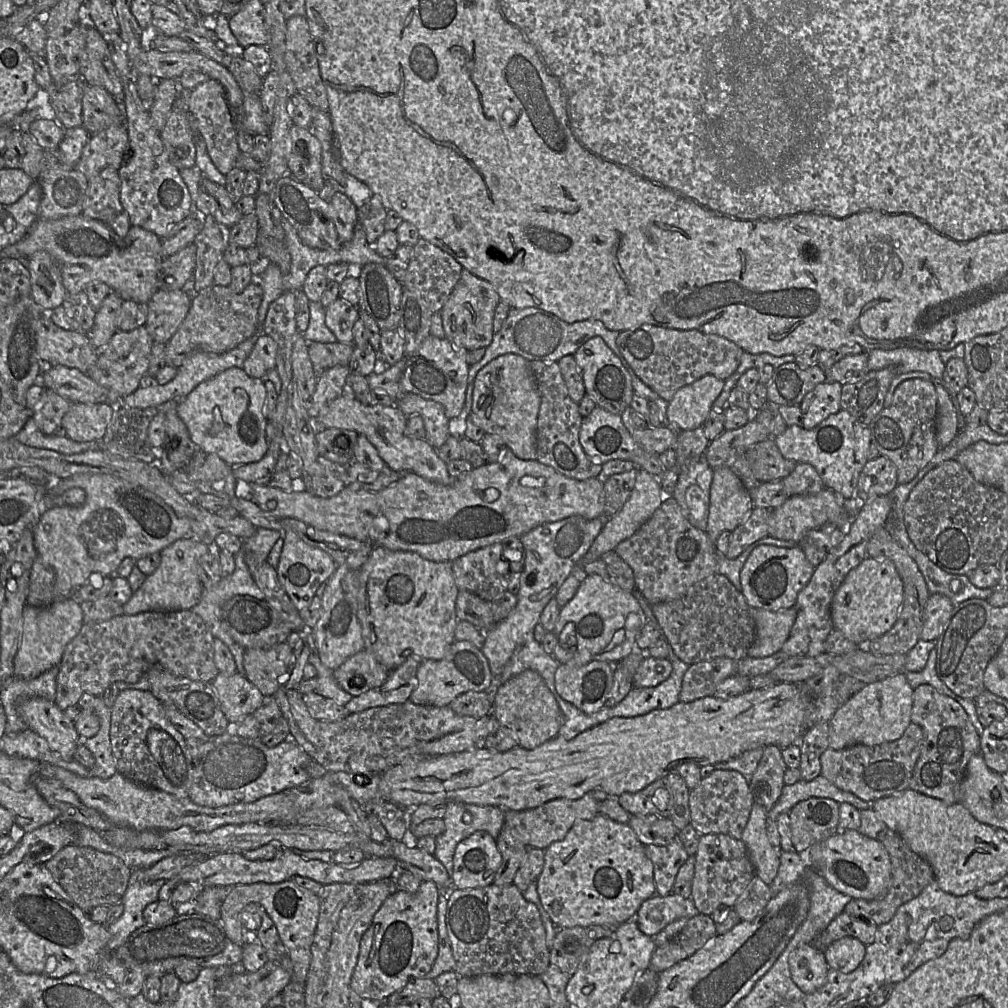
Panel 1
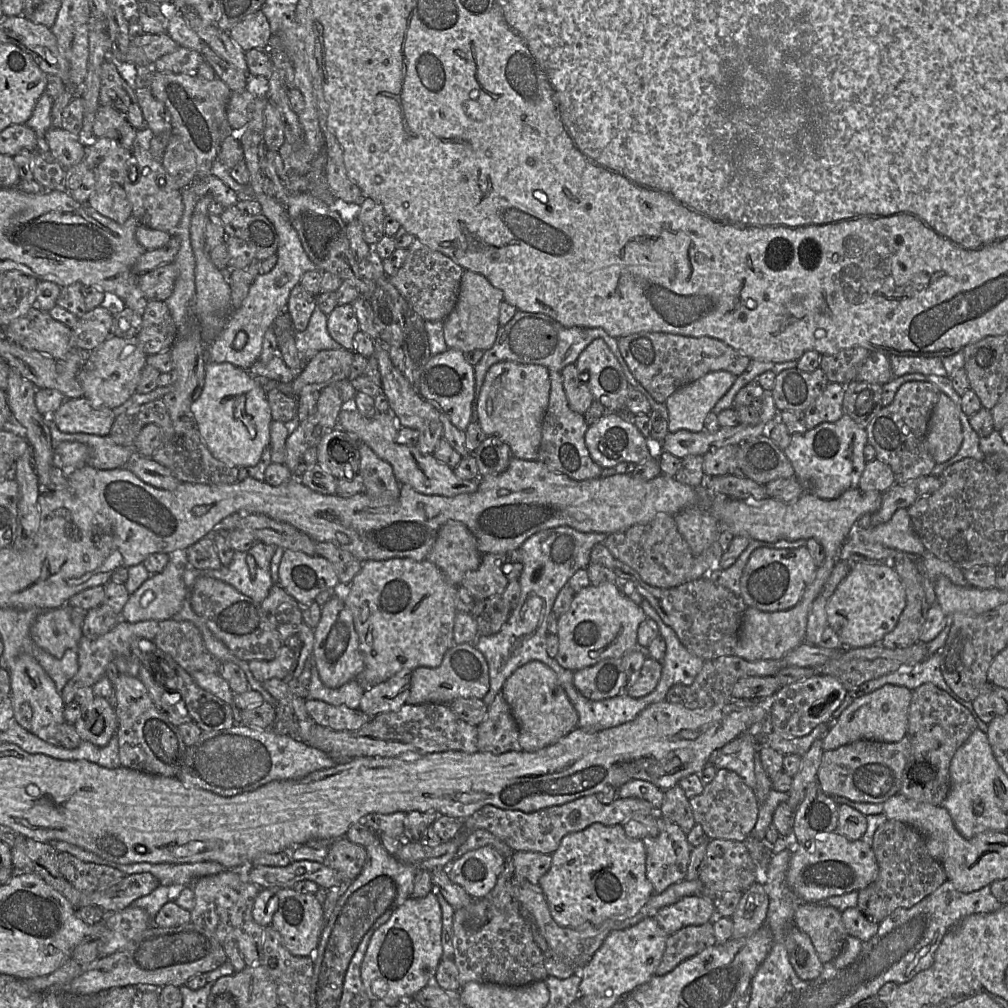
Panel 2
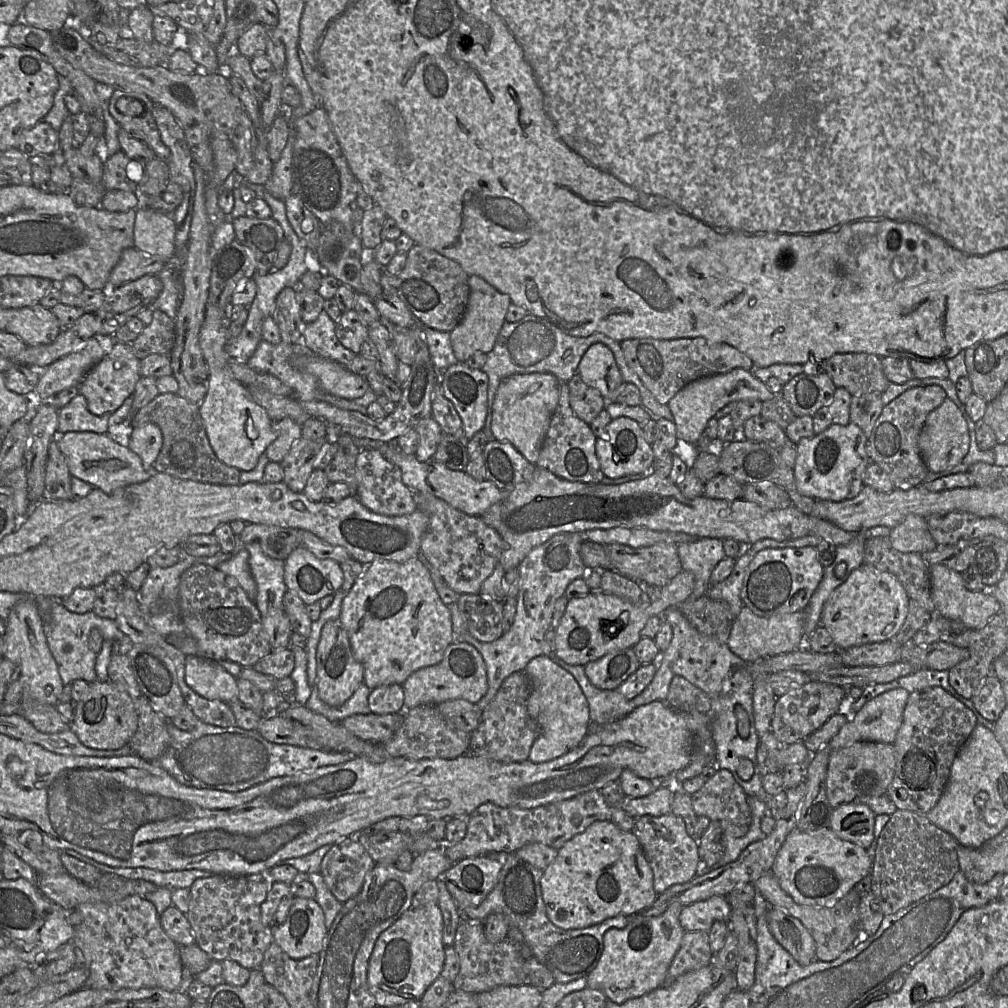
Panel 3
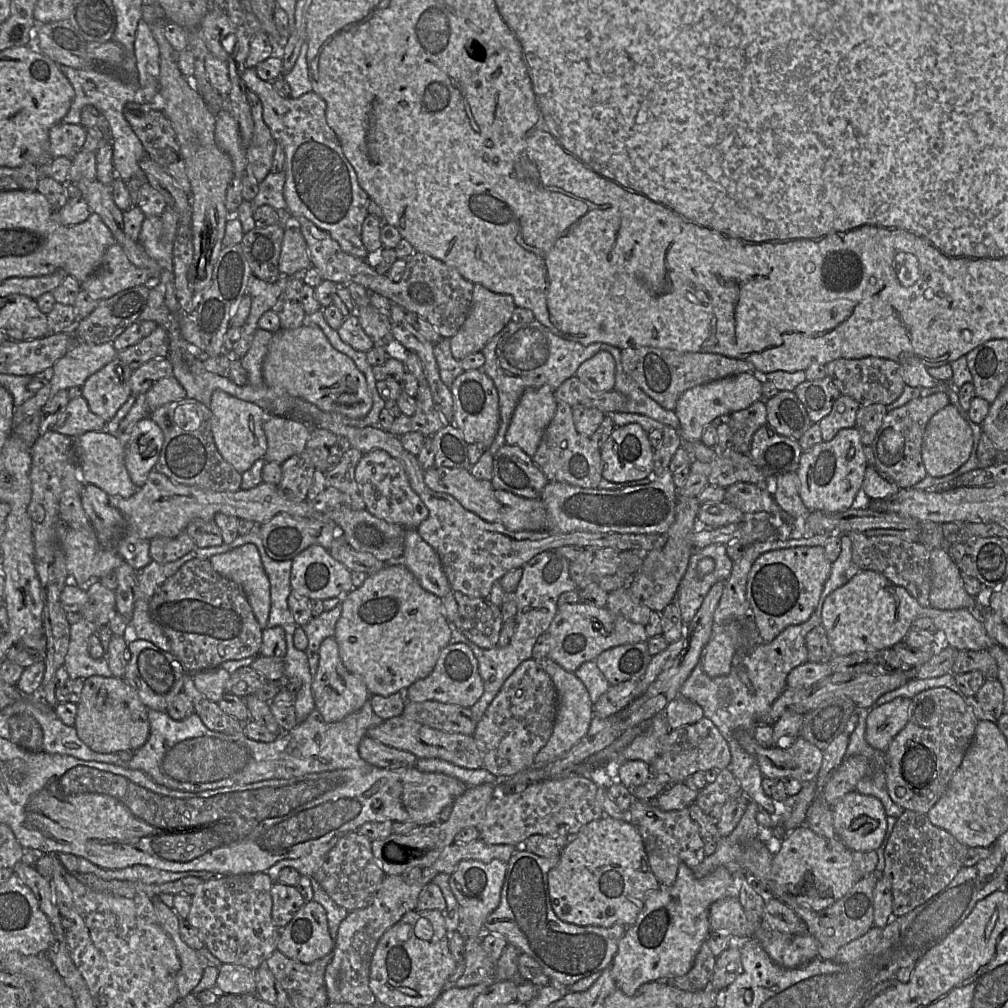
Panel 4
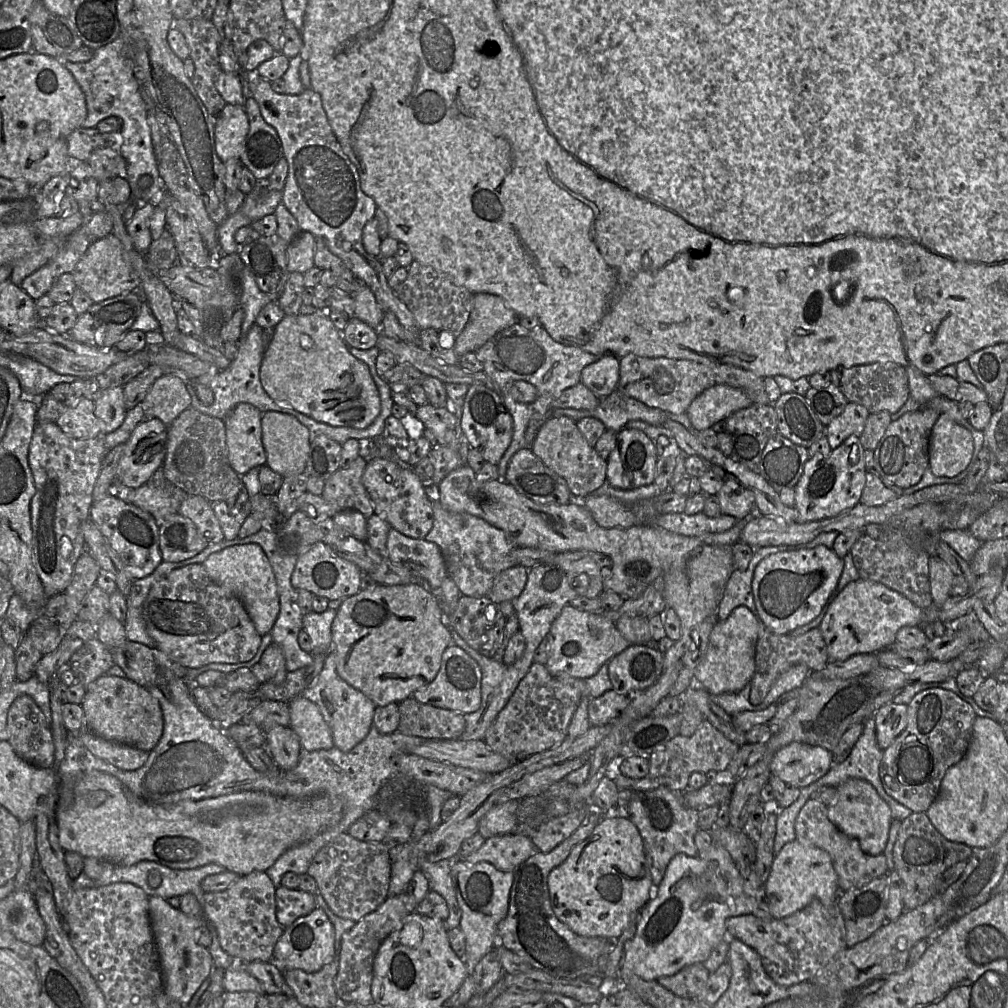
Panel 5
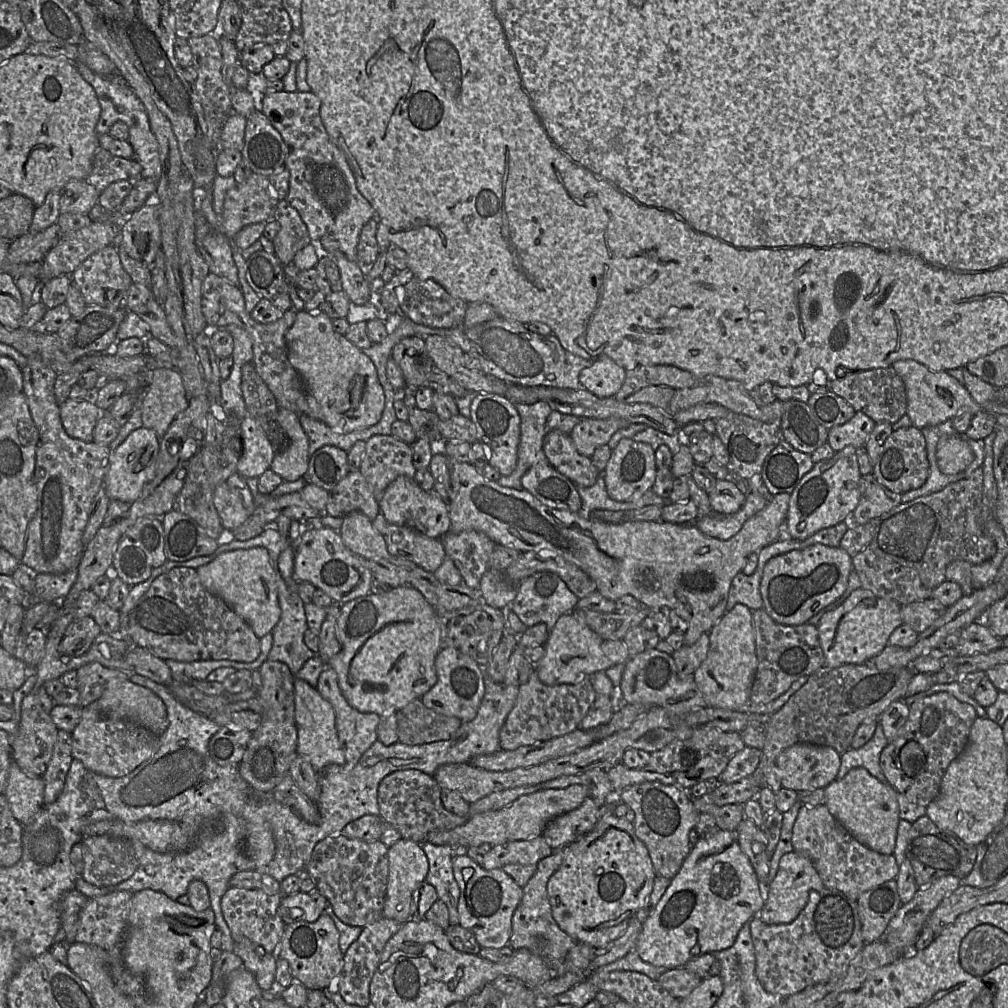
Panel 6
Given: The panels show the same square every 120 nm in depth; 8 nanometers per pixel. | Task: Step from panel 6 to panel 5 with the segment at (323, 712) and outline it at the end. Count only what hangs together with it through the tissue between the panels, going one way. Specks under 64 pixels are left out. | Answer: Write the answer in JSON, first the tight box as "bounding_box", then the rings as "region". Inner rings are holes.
{"bounding_box":[289,695,335,750],"region":[[[298,695],[289,702],[289,708],[290,727],[296,732],[303,750],[328,750],[335,746],[332,731],[314,702]]]}

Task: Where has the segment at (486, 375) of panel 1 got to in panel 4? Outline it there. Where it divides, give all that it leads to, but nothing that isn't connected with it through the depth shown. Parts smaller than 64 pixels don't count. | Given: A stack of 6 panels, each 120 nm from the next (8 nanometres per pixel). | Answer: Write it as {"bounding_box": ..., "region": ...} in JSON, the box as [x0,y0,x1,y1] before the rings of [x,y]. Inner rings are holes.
{"bounding_box":[505,386,557,457],"region":[[[550,386],[526,389],[505,434],[506,444],[518,446],[532,457],[537,451],[545,429],[555,415],[556,408],[557,401]]]}

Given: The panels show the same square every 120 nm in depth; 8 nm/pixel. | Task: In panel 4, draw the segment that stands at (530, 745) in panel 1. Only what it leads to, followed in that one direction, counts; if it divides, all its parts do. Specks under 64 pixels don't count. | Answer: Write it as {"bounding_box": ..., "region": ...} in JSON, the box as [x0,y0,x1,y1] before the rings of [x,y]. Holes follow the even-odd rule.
{"bounding_box":[534,658,594,764],"region":[[[550,658],[536,662],[550,676],[557,692],[557,711],[551,737],[534,757],[534,763],[545,764],[562,756],[587,734],[594,710],[587,688],[573,672],[568,672]]]}

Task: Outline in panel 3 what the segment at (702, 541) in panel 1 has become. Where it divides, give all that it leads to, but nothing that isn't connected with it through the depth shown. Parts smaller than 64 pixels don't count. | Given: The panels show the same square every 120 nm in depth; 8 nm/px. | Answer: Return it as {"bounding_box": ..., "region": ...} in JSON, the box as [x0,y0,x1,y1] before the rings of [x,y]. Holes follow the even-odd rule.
{"bounding_box":[604,543,683,588],"region":[[[675,543],[639,548],[623,544],[604,546],[612,570],[637,582],[663,588],[683,570]]]}

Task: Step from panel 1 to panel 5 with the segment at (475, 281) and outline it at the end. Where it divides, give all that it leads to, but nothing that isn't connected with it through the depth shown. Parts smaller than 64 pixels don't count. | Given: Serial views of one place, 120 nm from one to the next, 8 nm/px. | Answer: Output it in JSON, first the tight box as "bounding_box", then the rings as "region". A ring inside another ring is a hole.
{"bounding_box":[454,293,518,358],"region":[[[477,293],[473,296],[468,321],[454,342],[454,351],[460,358],[475,352],[497,332],[517,322],[518,316],[500,296]]]}

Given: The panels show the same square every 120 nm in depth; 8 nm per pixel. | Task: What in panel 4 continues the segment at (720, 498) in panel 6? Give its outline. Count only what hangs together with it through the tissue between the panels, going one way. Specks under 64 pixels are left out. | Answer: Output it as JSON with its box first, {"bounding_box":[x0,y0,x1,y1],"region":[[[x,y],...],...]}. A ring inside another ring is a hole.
{"bounding_box":[725,482,776,515],"region":[[[737,482],[726,488],[725,502],[744,514],[767,512],[770,515],[776,507],[773,496],[766,485]]]}

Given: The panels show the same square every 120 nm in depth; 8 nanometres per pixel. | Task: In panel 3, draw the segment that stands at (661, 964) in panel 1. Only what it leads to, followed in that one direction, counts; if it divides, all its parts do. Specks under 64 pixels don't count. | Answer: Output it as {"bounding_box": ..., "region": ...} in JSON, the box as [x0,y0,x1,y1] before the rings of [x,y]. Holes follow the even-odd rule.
{"bounding_box":[661,931,712,987],"region":[[[686,931],[661,986],[667,987],[680,975],[709,965],[712,955],[708,931]]]}

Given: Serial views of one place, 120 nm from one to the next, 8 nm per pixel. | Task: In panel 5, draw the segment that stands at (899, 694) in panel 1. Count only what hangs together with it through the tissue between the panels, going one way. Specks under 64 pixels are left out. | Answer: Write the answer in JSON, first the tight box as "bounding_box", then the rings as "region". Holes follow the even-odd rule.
{"bounding_box":[874,702,907,750],"region":[[[893,702],[883,705],[874,715],[876,739],[880,749],[885,750],[907,726],[906,704]]]}

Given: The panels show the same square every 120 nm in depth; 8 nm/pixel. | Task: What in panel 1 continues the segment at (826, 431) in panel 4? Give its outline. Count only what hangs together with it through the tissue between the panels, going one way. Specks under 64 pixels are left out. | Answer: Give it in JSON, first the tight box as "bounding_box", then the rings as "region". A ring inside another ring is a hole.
{"bounding_box":[800,381,841,429],"region":[[[826,381],[808,392],[800,403],[801,427],[812,429],[831,414],[837,413],[841,409],[841,390],[839,382]]]}

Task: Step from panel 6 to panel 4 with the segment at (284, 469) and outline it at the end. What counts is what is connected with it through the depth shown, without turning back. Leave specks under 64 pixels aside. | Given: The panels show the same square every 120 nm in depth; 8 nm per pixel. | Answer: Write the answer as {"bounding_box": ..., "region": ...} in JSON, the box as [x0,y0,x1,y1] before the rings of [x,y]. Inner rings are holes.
{"bounding_box":[263,414,309,465],"region":[[[267,414],[263,429],[268,446],[264,455],[266,462],[276,462],[281,465],[288,458],[305,451],[309,430],[302,422]]]}

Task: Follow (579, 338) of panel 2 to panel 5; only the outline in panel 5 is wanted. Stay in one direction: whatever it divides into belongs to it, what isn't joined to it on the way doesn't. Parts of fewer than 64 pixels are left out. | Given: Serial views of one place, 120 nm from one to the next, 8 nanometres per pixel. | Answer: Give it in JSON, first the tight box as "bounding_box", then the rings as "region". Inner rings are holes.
{"bounding_box":[473,322,605,481],"region":[[[518,322],[497,332],[483,346],[473,352],[483,364],[483,372],[496,384],[497,393],[513,419],[513,436],[511,443],[497,465],[499,477],[504,481],[508,464],[512,456],[520,449],[530,448],[525,439],[525,432],[532,420],[544,420],[554,409],[551,403],[561,393],[580,383],[583,368],[605,355],[594,355],[575,346],[566,346],[553,340],[544,327],[527,329]],[[514,381],[526,381],[536,387],[538,398],[532,403],[515,401],[507,392],[506,384]]]}

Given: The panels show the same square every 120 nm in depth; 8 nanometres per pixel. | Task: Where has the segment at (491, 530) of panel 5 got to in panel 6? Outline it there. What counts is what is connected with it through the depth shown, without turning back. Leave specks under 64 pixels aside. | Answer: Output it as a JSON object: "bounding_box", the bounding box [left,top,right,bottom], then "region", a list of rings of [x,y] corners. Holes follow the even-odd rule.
{"bounding_box":[440,530,496,589],"region":[[[474,530],[447,532],[440,540],[445,554],[453,560],[466,585],[480,589],[480,581],[489,570],[489,559],[496,543]]]}

